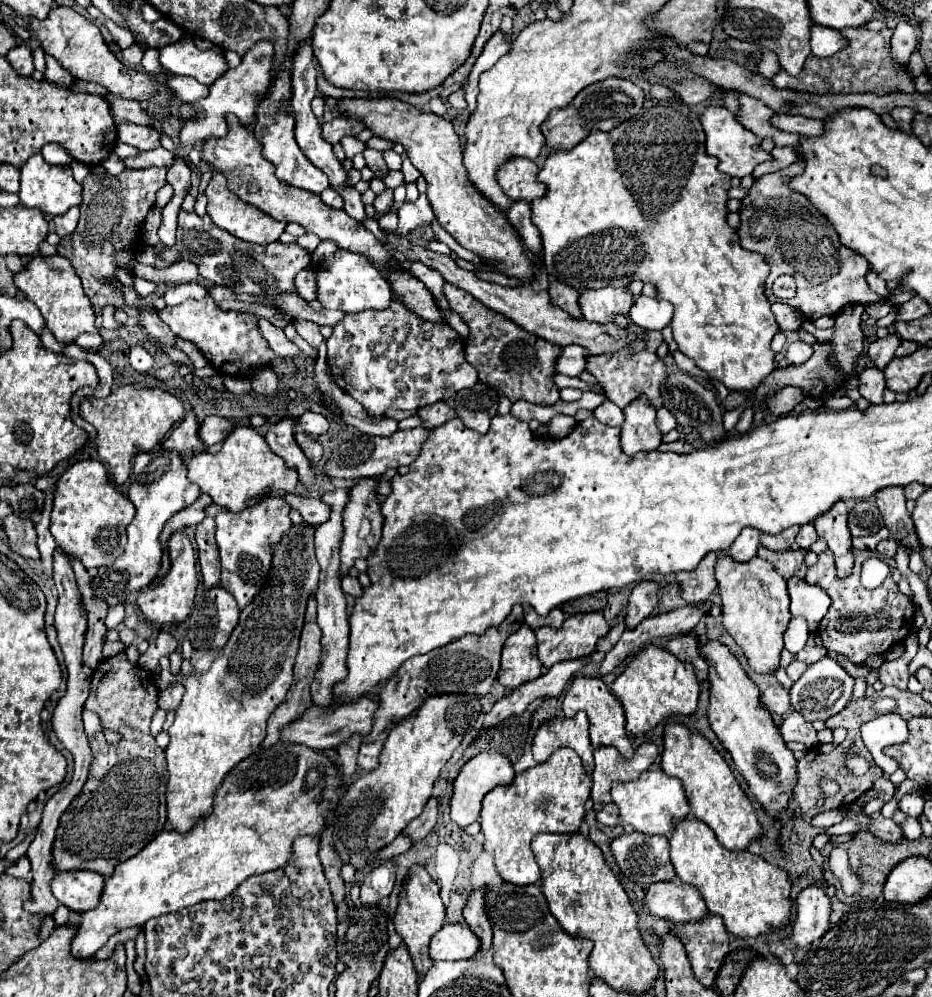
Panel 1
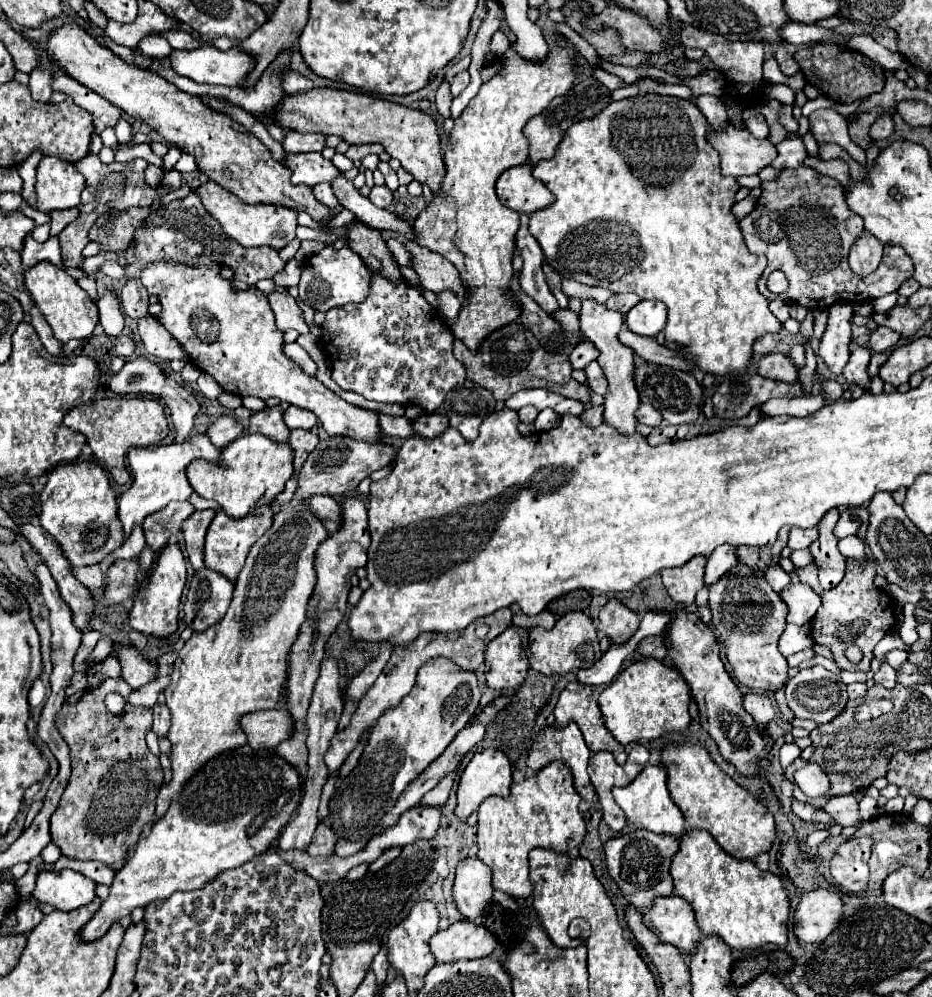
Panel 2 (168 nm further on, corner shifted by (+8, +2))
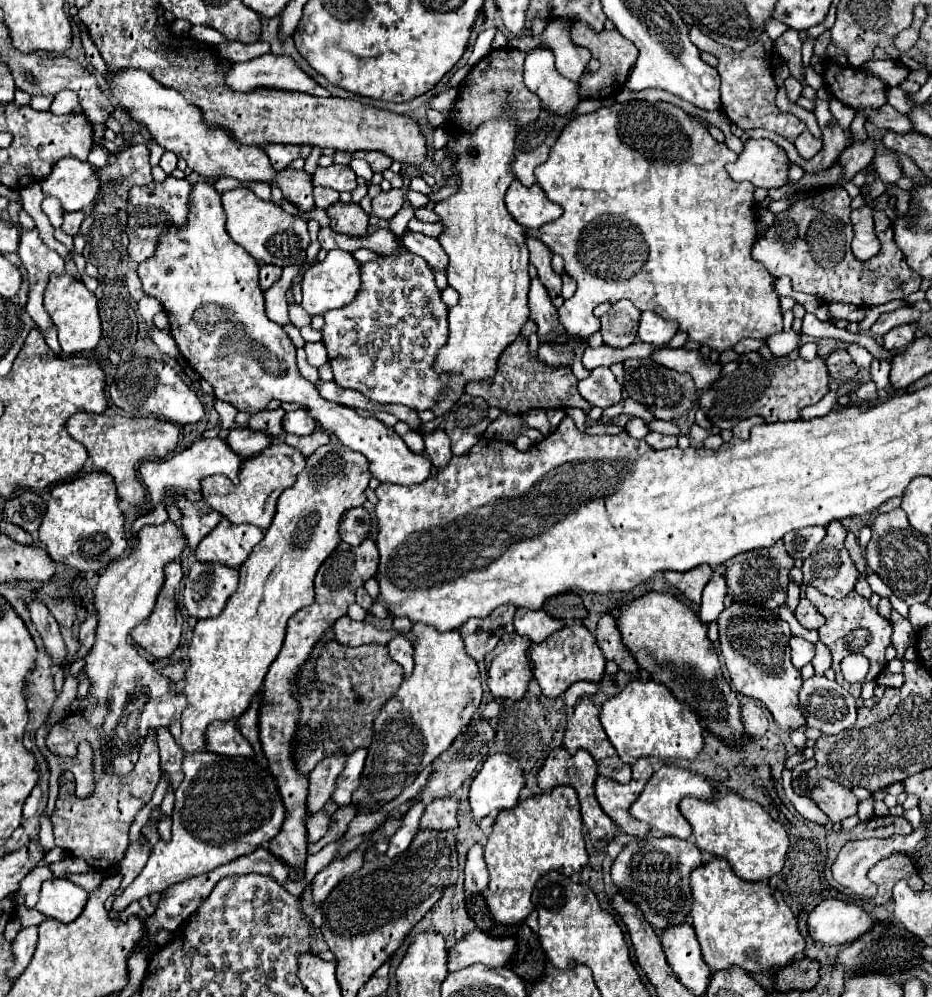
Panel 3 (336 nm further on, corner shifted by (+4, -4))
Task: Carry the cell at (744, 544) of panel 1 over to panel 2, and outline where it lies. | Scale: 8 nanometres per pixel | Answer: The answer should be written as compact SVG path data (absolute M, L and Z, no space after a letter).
M721 545L719 549L715 549L715 553L709 557L707 567L705 567L705 587L713 585L715 581L719 581L729 569L733 569L737 565L737 557L735 557L735 547L731 545Z

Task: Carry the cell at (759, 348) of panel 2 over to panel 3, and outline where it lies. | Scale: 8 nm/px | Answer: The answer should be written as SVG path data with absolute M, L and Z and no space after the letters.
M741 339L741 341L733 347L733 351L737 351L737 353L751 353L751 351L759 351L759 349L763 349L763 347L767 347L765 341L757 341L757 339Z

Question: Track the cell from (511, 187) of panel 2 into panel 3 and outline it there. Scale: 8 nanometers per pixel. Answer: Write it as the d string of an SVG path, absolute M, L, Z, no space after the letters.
M515 179L507 189L505 203L513 219L527 229L539 229L541 225L561 217L561 207L549 201L537 183L533 187L525 187Z

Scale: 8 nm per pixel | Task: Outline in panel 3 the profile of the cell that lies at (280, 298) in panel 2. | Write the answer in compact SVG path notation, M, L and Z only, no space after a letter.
M283 267L281 279L265 291L265 305L267 305L267 315L271 321L279 325L291 325L289 319L289 303L287 303L287 291L291 289L291 281L297 275L301 267Z

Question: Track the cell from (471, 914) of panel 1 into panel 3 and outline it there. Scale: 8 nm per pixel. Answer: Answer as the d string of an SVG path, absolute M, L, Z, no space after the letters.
M473 845L467 853L467 863L465 863L465 891L469 895L479 895L487 889L489 883L489 873L483 861L483 847Z

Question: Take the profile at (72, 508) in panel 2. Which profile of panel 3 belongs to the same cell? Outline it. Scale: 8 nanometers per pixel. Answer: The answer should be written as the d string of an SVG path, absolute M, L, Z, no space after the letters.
M93 471L85 473L83 477L77 477L73 481L57 483L51 489L51 497L47 501L47 511L39 527L39 541L45 543L45 549L53 561L61 561L63 565L69 565L77 571L99 571L107 567L111 561L119 559L125 553L125 517L119 509L119 497L115 491L115 483L111 475Z

